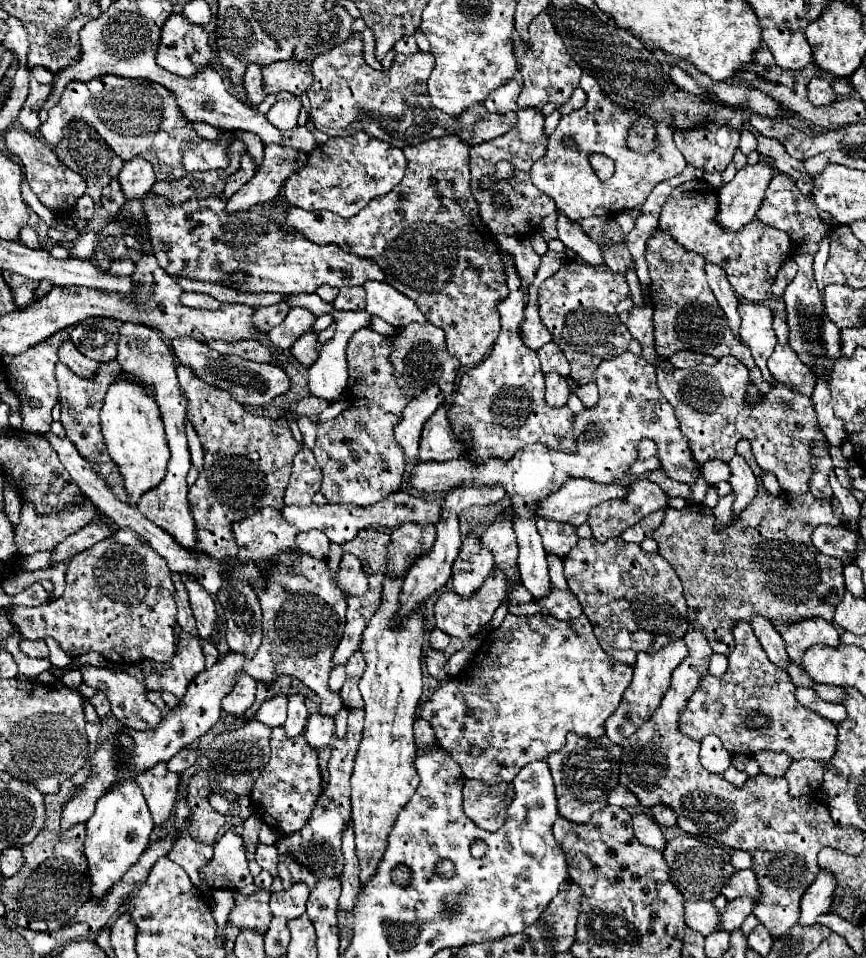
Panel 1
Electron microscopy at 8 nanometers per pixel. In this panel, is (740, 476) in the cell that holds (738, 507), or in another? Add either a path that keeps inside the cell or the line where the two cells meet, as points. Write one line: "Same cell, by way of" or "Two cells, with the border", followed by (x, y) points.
Same cell, by way of (747, 490)

